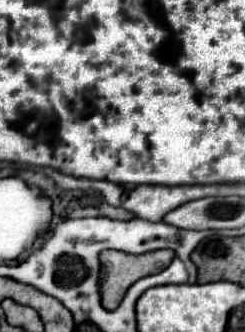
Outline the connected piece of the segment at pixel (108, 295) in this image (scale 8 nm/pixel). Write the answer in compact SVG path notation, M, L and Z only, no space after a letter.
M104 250L100 252L100 300L106 310L114 310L126 290L140 278L162 272L174 258L172 250L154 250L140 256Z

